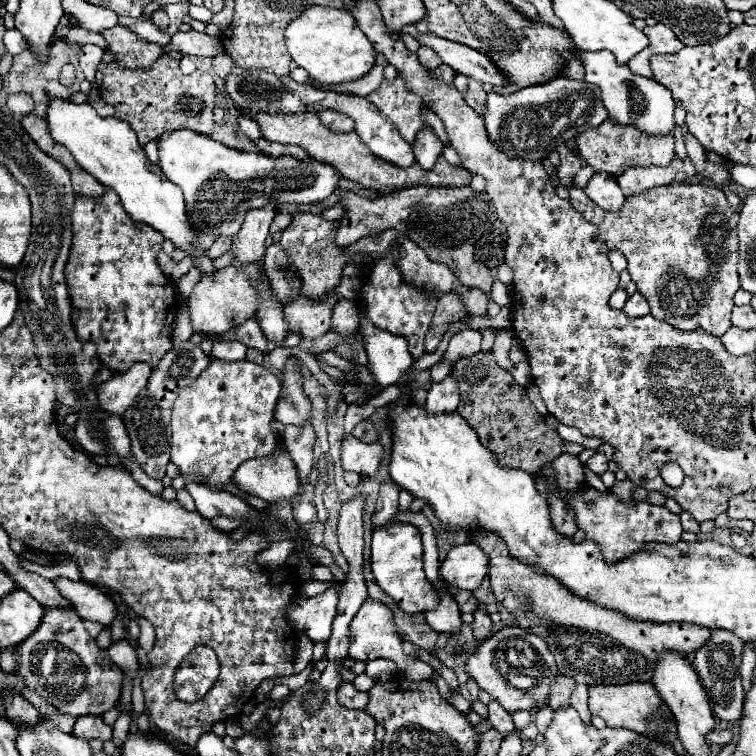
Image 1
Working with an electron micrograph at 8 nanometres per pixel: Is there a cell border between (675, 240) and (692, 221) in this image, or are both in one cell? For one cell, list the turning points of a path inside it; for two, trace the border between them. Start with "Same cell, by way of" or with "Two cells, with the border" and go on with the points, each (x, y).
Same cell, by way of (690, 235)

